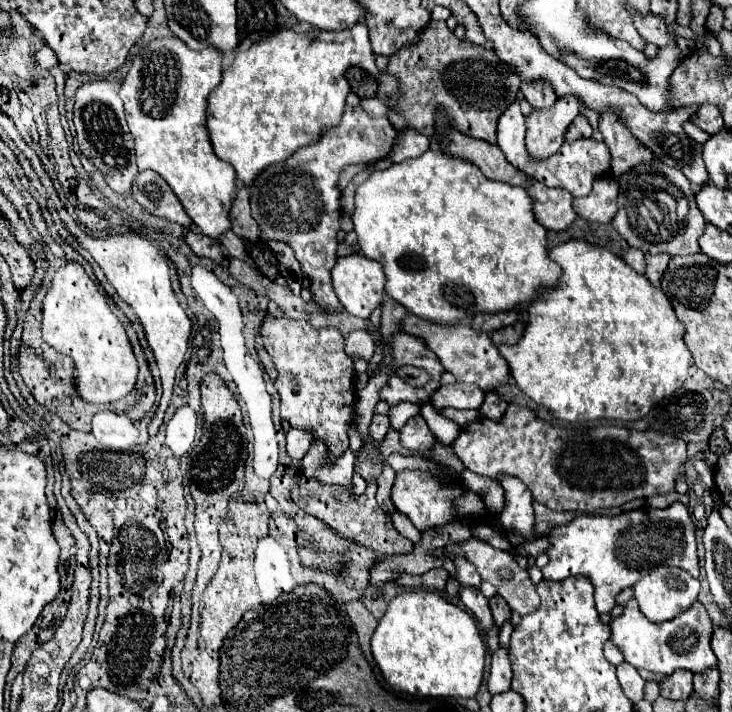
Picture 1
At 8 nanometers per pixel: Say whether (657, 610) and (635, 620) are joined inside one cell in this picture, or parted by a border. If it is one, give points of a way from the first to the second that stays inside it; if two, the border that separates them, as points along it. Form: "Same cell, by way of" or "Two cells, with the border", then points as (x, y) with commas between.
Two cells, with the border (633, 597), (637, 600), (644, 616), (655, 623), (676, 618), (678, 614), (690, 608), (692, 604)

